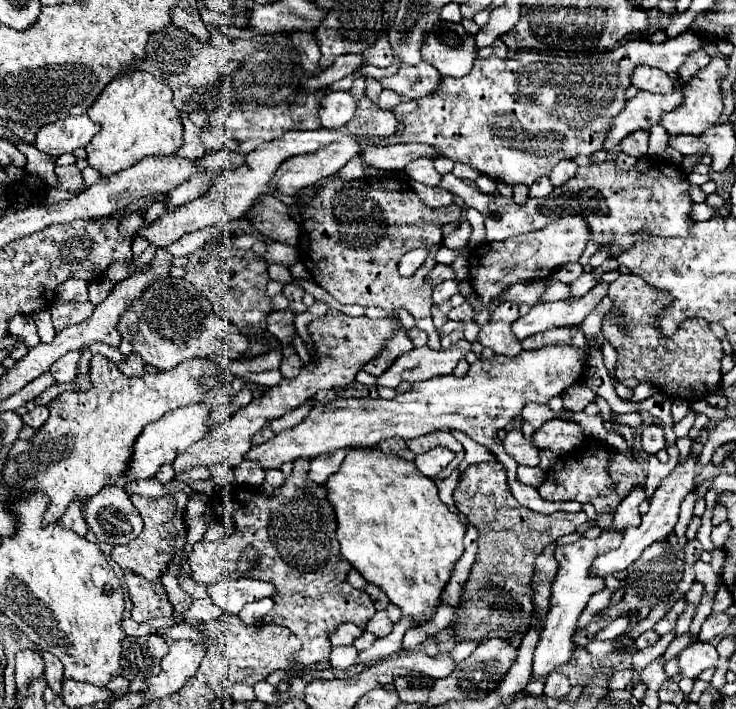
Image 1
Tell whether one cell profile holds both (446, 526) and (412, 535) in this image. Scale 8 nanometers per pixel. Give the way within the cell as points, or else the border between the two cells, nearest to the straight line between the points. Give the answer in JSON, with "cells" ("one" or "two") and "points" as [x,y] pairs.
{"cells":"one","points":[[429,534]]}

